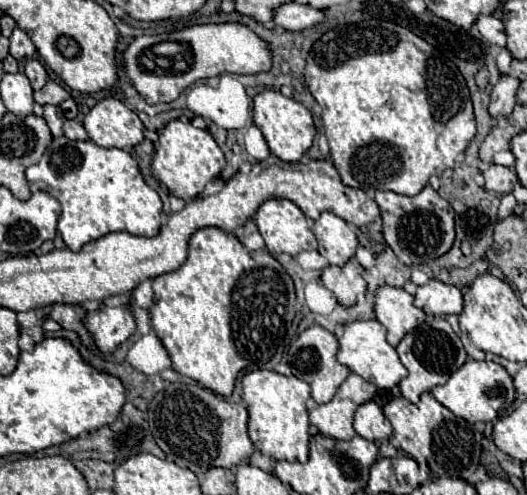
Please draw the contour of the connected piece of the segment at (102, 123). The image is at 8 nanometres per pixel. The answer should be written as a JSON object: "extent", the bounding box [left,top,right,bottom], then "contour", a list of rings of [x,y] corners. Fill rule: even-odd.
{"extent":[84,97,142,149],"contour":[[[106,97],[98,101],[84,117],[88,137],[100,147],[130,149],[142,143],[142,121],[122,101]]]}

